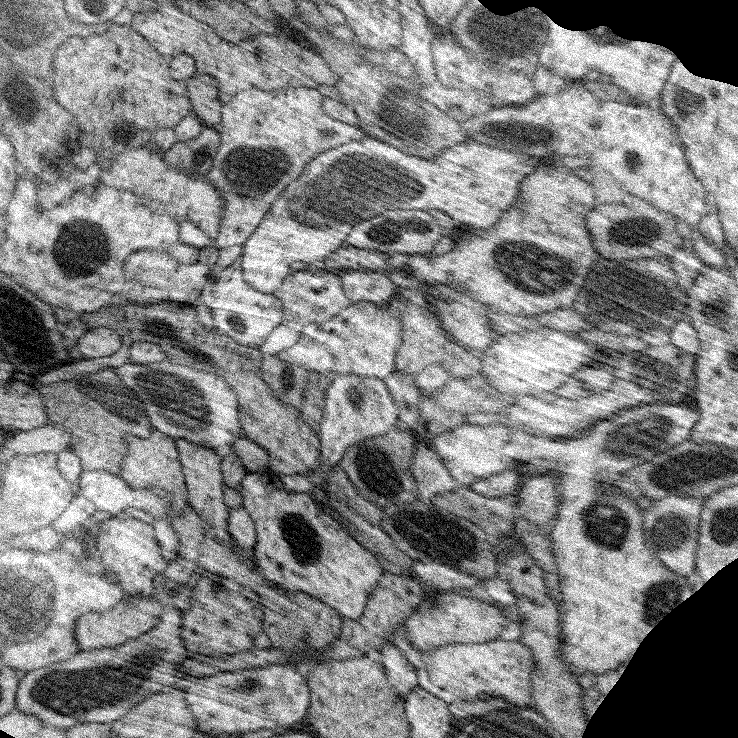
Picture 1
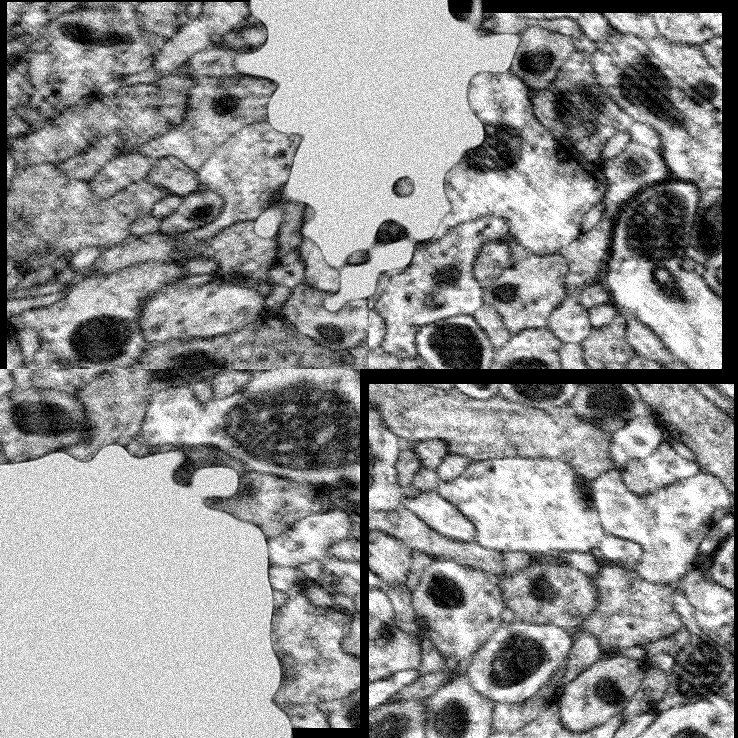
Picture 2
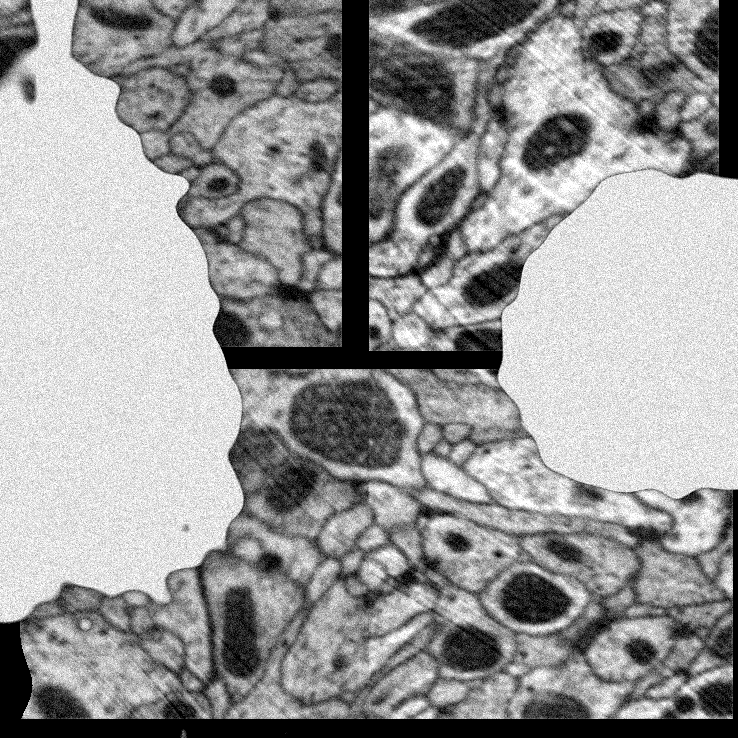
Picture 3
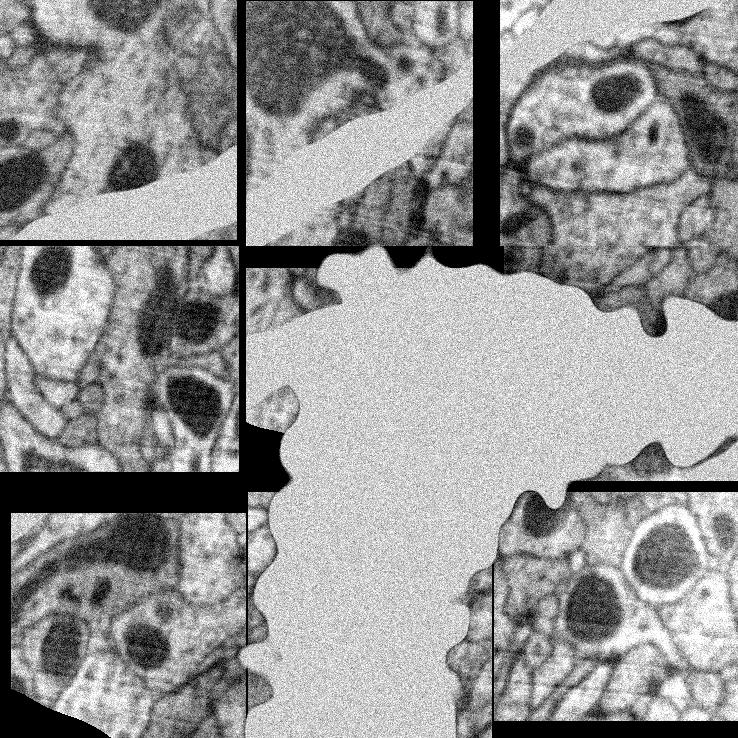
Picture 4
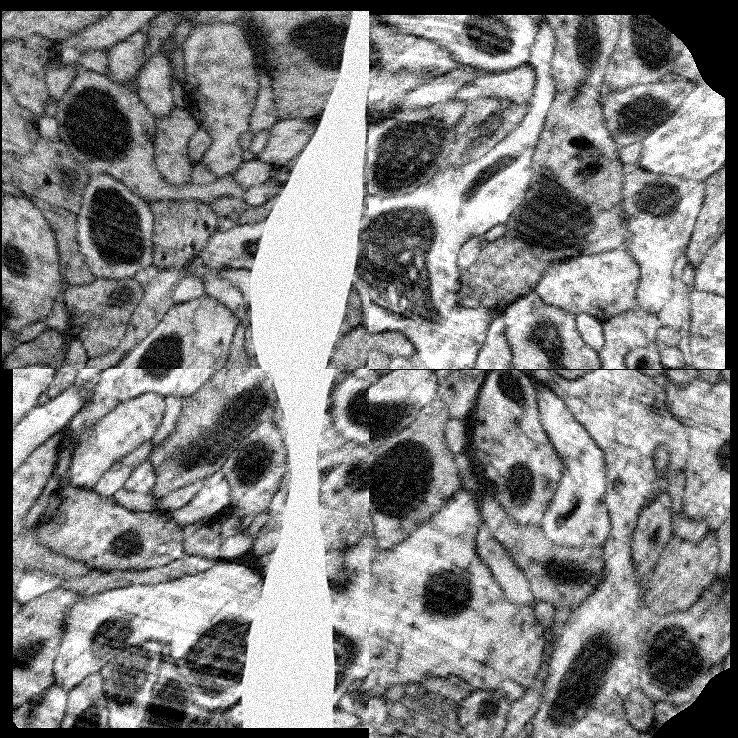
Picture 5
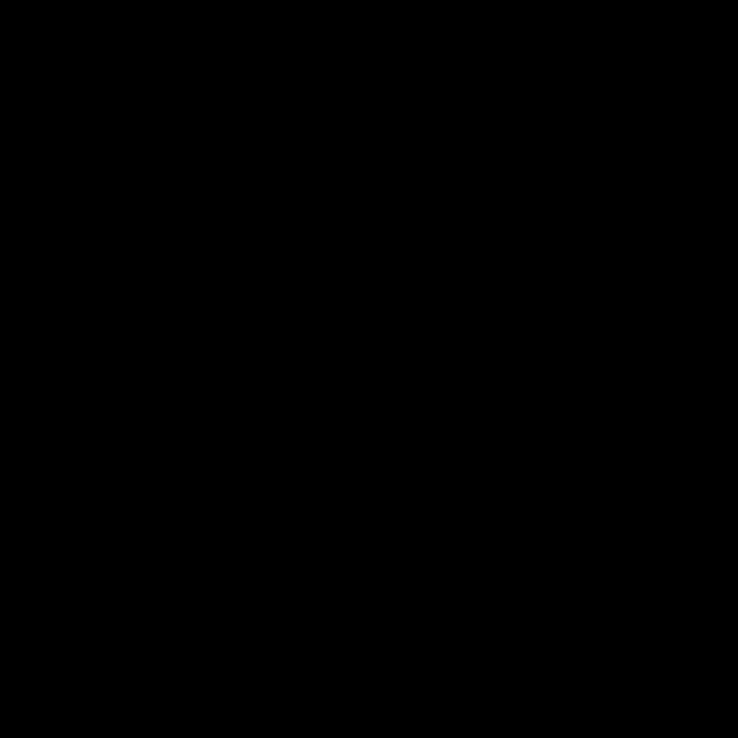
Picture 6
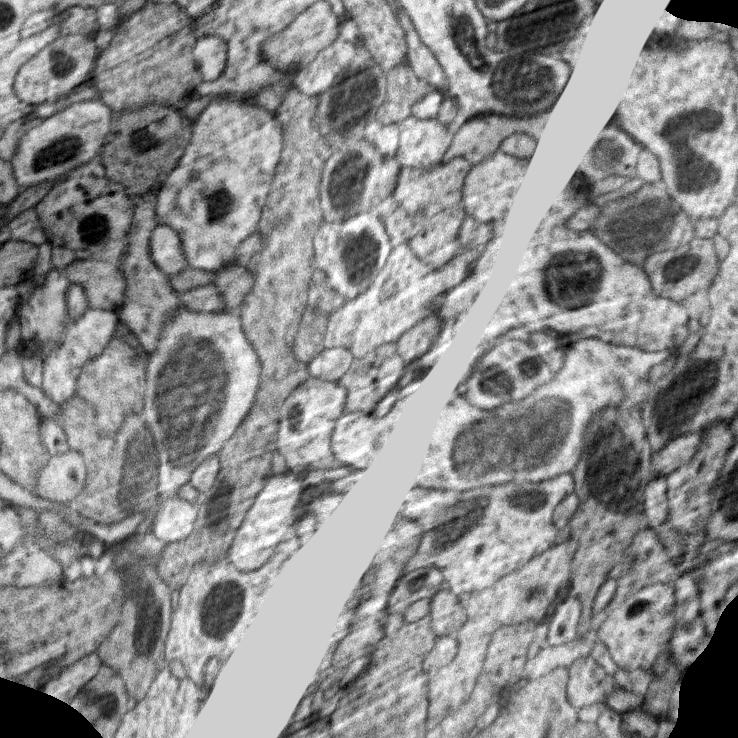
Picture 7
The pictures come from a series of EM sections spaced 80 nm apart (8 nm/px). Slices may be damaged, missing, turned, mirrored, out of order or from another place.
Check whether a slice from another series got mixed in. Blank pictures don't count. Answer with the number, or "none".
none

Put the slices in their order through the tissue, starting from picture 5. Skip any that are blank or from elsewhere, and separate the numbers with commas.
5, 4, 3, 2, 7, 1

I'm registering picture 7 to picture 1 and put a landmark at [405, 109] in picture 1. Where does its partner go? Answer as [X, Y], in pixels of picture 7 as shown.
[619, 480]

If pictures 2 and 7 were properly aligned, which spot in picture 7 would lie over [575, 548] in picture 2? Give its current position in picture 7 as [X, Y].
[199, 112]

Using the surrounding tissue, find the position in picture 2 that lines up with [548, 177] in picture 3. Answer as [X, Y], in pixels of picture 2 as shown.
[479, 186]

